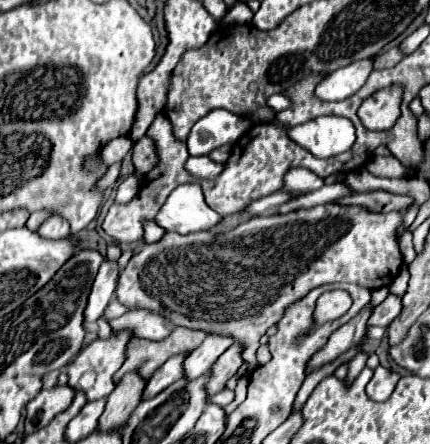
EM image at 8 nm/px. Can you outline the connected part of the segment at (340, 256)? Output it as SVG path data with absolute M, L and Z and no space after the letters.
M326 203L286 215L274 213L268 217L252 217L222 235L212 235L208 231L188 235L166 233L158 243L144 245L132 255L126 269L120 273L116 295L128 309L150 309L174 325L206 333L228 333L228 337L240 343L242 359L248 363L248 371L252 371L258 367L256 349L260 337L268 327L280 321L284 307L298 301L314 287L336 281L356 283L366 289L390 285L404 261L398 233L402 225L400 211L372 213L360 205Z

